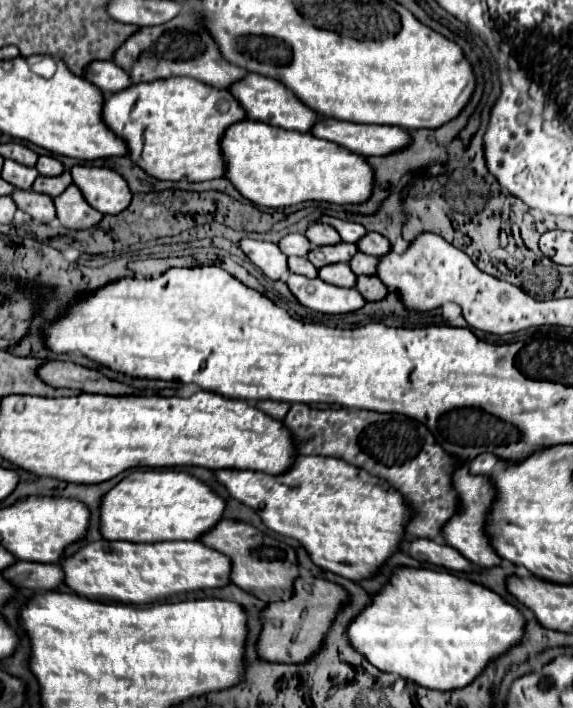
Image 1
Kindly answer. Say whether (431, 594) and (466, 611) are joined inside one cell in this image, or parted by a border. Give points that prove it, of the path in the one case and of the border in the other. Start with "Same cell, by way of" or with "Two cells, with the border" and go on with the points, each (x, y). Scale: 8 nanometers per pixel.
Same cell, by way of (441, 596), (461, 605)

